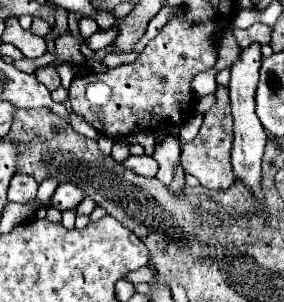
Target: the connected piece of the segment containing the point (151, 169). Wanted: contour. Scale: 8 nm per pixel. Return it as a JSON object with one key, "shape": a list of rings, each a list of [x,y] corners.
{"shape":[[[139,155],[139,157],[129,157],[127,161],[123,161],[123,165],[131,171],[135,171],[137,175],[143,175],[143,177],[155,177],[157,175],[157,169],[159,165],[155,163],[155,159],[151,155]]]}

